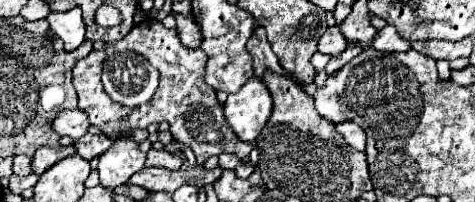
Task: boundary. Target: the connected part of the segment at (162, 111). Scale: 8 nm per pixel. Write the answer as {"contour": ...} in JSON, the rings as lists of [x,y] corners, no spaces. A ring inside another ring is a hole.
{"contour":[[[145,18],[143,22],[135,24],[129,34],[113,44],[107,44],[103,52],[93,50],[87,58],[79,60],[73,68],[73,86],[79,94],[79,110],[83,110],[93,126],[97,126],[105,136],[117,138],[125,132],[137,130],[137,128],[147,128],[149,124],[159,124],[167,120],[171,124],[171,134],[177,142],[189,146],[195,156],[197,164],[203,164],[209,156],[213,154],[223,154],[223,152],[233,152],[237,154],[243,162],[247,162],[249,152],[253,148],[253,142],[241,142],[229,128],[225,116],[223,116],[223,106],[215,98],[215,90],[205,84],[205,66],[207,66],[207,56],[203,50],[193,50],[181,44],[177,30],[165,28],[159,20]],[[121,50],[131,50],[137,54],[143,54],[151,66],[155,66],[161,74],[159,78],[159,88],[153,94],[153,98],[147,104],[141,104],[137,108],[127,108],[119,106],[113,102],[101,84],[101,74],[103,74],[103,62],[107,60],[109,54],[121,52]]]}

